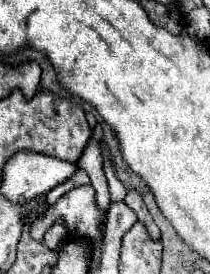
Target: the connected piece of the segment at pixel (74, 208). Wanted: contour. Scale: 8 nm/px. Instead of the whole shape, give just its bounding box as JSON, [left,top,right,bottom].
[33,186,105,250]

